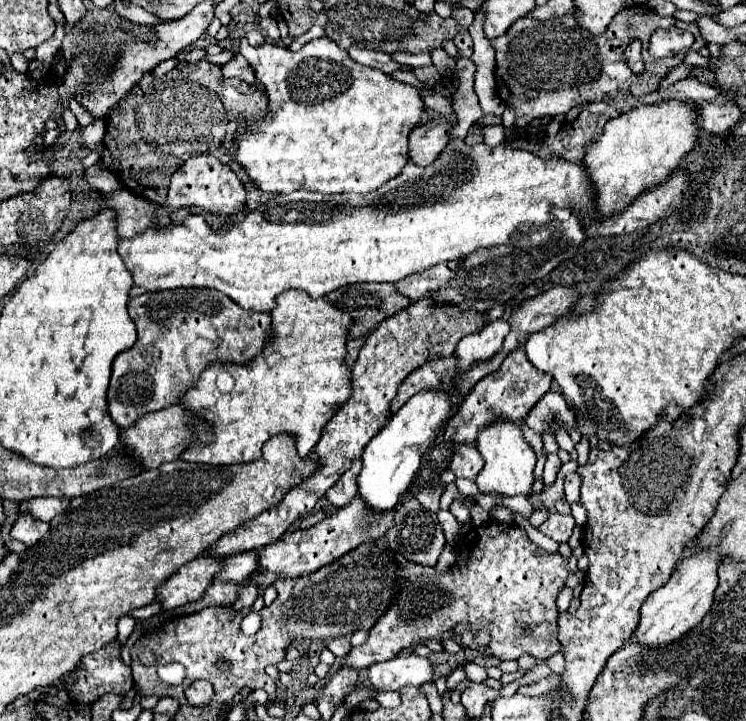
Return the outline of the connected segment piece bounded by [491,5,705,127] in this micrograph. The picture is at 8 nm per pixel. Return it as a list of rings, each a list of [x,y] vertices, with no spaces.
[[[633,5],[617,13],[617,17],[613,17],[613,21],[601,37],[593,37],[587,29],[575,25],[573,15],[553,17],[547,21],[521,17],[501,37],[491,41],[497,53],[495,91],[505,105],[515,109],[517,127],[525,127],[529,125],[529,121],[547,115],[563,115],[573,105],[605,101],[607,95],[613,95],[621,89],[629,91],[635,97],[641,97],[645,93],[655,91],[657,81],[663,79],[673,67],[677,67],[687,51],[699,51],[701,47],[705,47],[705,41],[701,39],[697,25],[687,23],[685,27],[689,27],[689,31],[695,35],[695,43],[689,49],[681,51],[671,59],[657,59],[647,53],[645,73],[641,75],[635,75],[629,67],[625,67],[623,51],[633,39],[639,39],[643,47],[647,47],[649,37],[655,29],[667,29],[671,25],[677,25],[675,17],[659,17],[641,5]]]

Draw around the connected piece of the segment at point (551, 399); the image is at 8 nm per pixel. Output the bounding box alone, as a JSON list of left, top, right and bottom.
[527,383,575,433]

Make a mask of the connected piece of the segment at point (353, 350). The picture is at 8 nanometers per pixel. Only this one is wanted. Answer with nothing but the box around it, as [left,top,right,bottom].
[345,333,369,367]

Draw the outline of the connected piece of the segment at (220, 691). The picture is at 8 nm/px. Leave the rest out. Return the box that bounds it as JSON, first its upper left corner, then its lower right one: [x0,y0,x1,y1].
[131,541,397,703]

